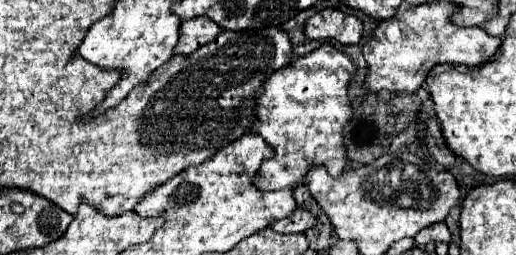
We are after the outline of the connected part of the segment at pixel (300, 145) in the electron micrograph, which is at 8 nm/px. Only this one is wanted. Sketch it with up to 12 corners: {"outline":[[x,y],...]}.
{"outline":[[330,42],[264,84],[256,186],[340,176],[358,66]]}

